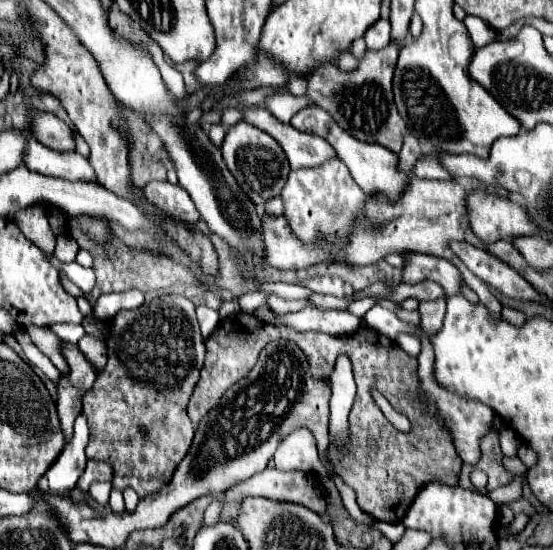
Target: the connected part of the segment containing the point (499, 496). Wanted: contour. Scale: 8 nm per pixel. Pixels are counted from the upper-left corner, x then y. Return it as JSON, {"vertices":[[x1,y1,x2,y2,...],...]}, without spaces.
{"vertices":[[517,476,510,484,490,491,487,495,497,504,502,505,514,501,522,496,522,485,525,478]]}

